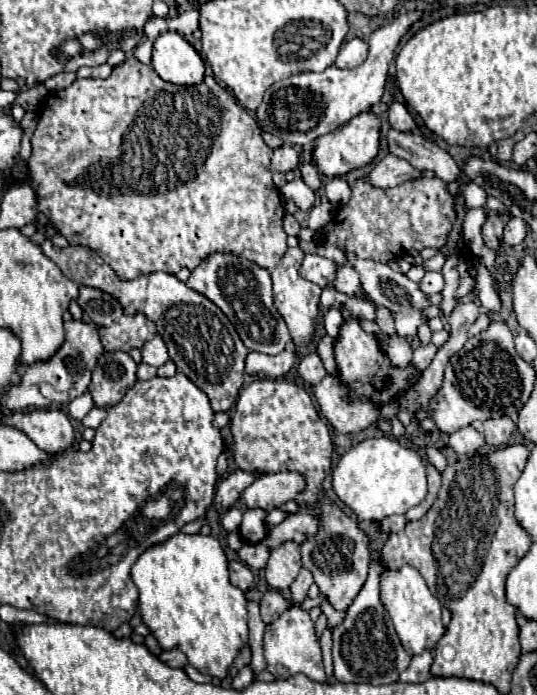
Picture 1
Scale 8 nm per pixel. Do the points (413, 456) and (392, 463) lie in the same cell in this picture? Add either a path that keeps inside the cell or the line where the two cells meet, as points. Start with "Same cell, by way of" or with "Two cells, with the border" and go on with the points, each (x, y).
Same cell, by way of (403, 462)

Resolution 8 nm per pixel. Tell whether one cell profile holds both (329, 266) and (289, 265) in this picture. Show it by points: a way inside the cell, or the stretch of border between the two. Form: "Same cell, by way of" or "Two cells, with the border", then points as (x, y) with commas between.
Two cells, with the border (306, 255), (304, 256), (303, 264), (300, 268), (300, 274), (305, 279), (308, 279), (309, 281), (316, 283), (322, 290)

